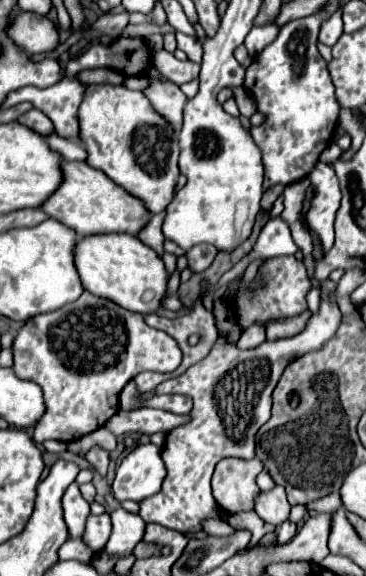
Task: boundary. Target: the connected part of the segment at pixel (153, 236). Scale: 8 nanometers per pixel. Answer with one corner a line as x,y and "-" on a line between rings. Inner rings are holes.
159,212
159,214
155,214
151,220
149,220
149,228
147,230
141,230
139,234
139,238
147,244
147,246
151,246
153,250
157,250
159,252
159,256
163,256
163,230
161,230
161,226
163,226
163,220
165,220
165,212

